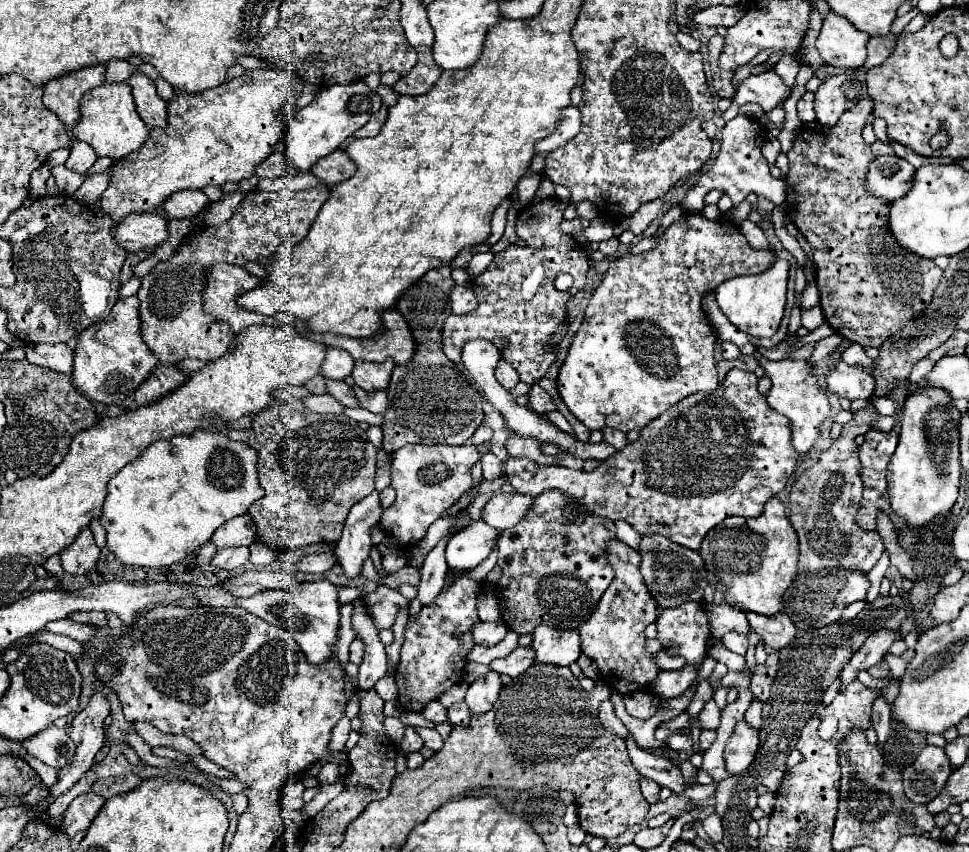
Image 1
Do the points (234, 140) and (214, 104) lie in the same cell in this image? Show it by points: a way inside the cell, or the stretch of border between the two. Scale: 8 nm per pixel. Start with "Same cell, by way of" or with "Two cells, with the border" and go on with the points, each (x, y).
Same cell, by way of (214, 125)

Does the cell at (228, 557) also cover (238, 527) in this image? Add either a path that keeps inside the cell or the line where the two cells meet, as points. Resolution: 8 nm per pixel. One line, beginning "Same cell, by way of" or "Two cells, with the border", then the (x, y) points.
Two cells, with the border (218, 549), (230, 548), (235, 546), (249, 547)

